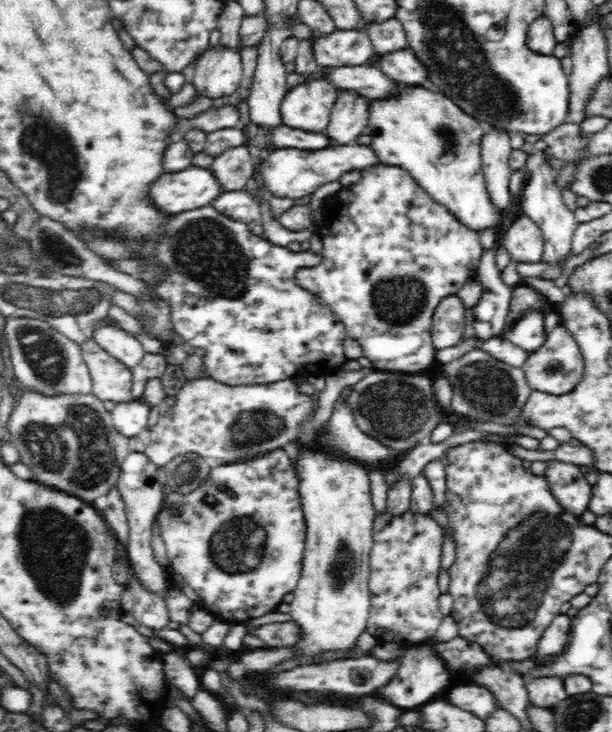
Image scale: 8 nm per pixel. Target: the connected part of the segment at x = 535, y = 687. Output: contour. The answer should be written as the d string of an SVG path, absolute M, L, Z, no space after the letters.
M542 677L537 680L526 680L529 702L542 709L551 709L568 694L564 688L563 677Z

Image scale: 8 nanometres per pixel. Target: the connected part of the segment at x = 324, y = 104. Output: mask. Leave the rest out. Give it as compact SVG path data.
M329 78L292 87L281 102L283 124L300 130L326 132L338 96L339 90Z

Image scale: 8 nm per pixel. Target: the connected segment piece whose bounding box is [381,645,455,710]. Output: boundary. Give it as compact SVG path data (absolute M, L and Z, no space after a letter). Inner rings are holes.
M417 645L408 649L408 652L401 657L401 664L398 665L397 673L390 679L390 682L381 688L384 698L397 706L417 710L424 702L428 702L438 696L438 692L444 692L454 684L454 677L447 672L446 665L438 657L431 654L431 648L427 645Z

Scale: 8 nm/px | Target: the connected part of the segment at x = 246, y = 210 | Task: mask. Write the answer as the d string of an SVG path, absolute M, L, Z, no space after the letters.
M244 190L224 191L211 205L226 217L243 223L261 218L260 205Z

